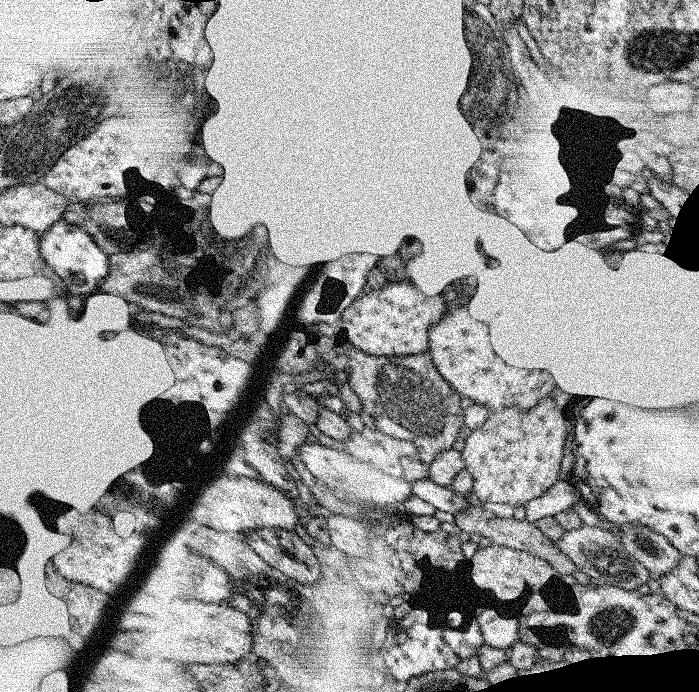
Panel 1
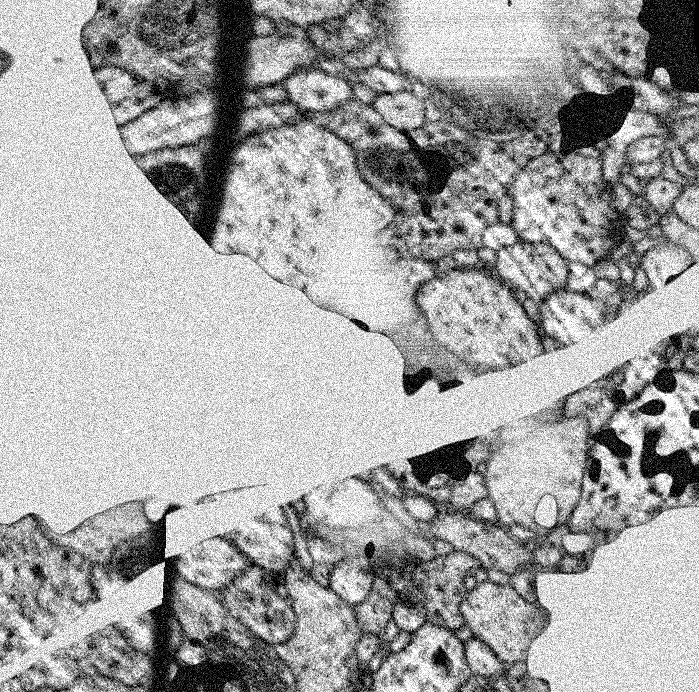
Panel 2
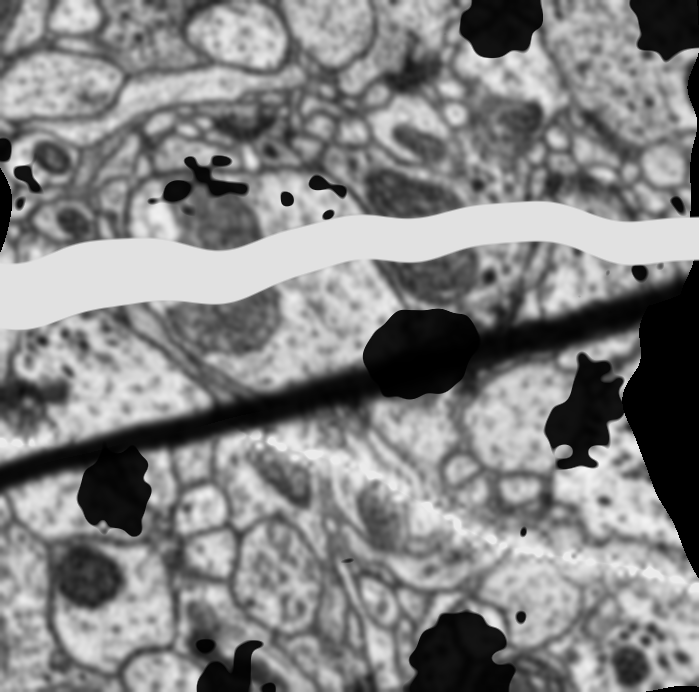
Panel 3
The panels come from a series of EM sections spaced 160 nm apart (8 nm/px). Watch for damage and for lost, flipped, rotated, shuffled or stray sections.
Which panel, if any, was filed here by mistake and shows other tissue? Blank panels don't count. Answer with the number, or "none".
none

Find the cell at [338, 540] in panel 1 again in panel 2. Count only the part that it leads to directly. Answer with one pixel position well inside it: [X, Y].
[352, 579]

